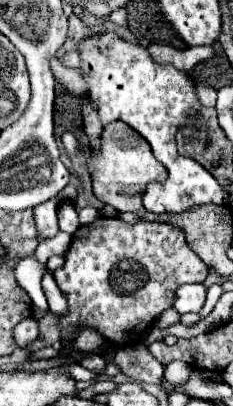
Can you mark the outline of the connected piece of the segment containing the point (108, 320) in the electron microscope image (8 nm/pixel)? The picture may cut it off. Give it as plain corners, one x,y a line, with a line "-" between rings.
98,217
94,223
78,227
72,245
66,253
64,267
54,271
54,279
64,293
68,301
68,313
60,317
60,343
64,347
74,343
74,335
82,329
94,329
98,331
106,341
120,345
120,347
134,347
136,343
142,343
152,329
156,317
172,307
174,293
180,285
186,283
202,283
208,275
208,267
192,249
188,249
188,243
184,241
184,231
176,229
168,223
150,223
150,221
136,221
126,223
120,217
106,219

